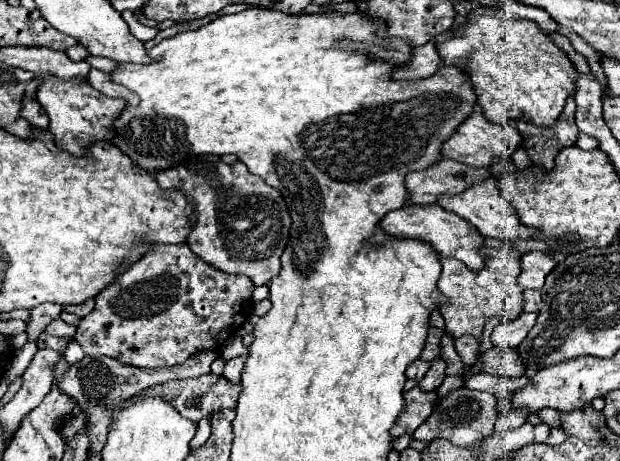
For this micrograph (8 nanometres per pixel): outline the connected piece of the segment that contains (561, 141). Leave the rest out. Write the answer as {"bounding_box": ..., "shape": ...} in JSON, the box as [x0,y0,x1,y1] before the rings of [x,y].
{"bounding_box":[515,95,579,169],"shape":[[[571,95],[571,99],[567,99],[563,113],[559,115],[557,123],[551,129],[537,129],[537,125],[525,123],[525,121],[517,121],[515,127],[519,129],[519,133],[523,137],[523,145],[527,147],[531,161],[543,169],[551,169],[555,155],[563,147],[573,145],[579,135],[579,129],[575,125],[573,95]]]}

